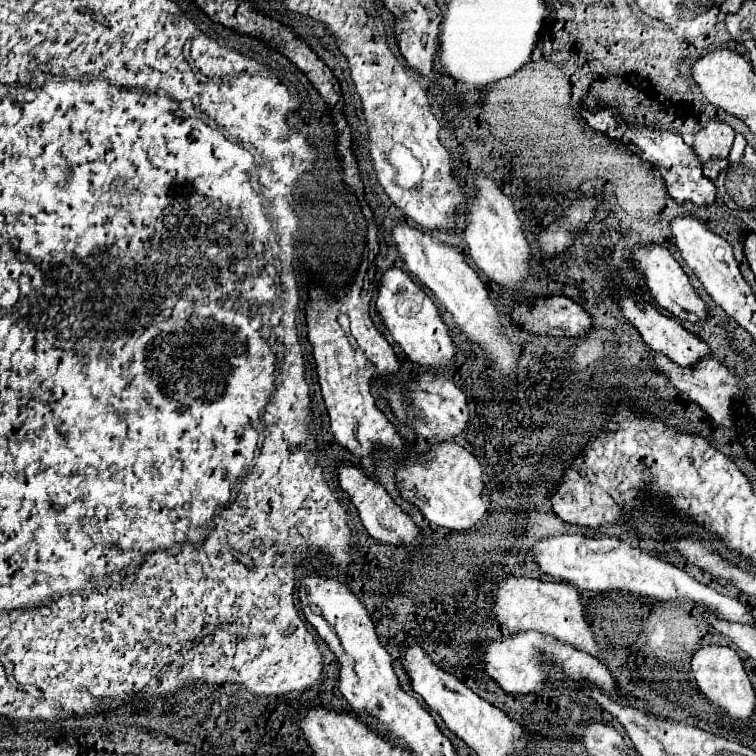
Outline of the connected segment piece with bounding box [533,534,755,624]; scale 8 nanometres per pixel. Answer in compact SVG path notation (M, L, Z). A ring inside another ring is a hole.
M559 534L559 536L537 540L533 544L533 558L543 574L553 576L555 580L569 582L581 590L589 590L589 592L627 590L627 592L651 596L655 600L673 600L677 596L689 596L689 600L693 602L707 604L707 608L717 612L717 616L723 620L743 622L743 624L755 622L753 616L739 600L715 592L713 588L687 576L677 566L667 564L647 552L641 552L639 548L633 548L629 542L623 542L619 538L611 538L611 536L587 538L585 534Z

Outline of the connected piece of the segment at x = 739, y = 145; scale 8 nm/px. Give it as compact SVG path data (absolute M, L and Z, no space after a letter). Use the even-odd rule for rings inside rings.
M737 134L737 136L735 136L735 142L733 142L733 148L731 148L729 156L727 156L727 162L729 162L729 164L737 164L737 162L741 160L741 156L743 156L743 150L745 150L745 146L747 146L747 140L745 140L745 136Z

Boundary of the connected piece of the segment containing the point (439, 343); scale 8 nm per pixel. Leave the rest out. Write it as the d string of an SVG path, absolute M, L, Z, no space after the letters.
M389 268L383 272L379 280L379 296L377 296L377 312L391 332L393 340L401 346L405 356L425 368L447 366L455 356L455 346L449 338L447 326L439 316L437 306L423 292L419 284L411 280L411 276L399 268Z

